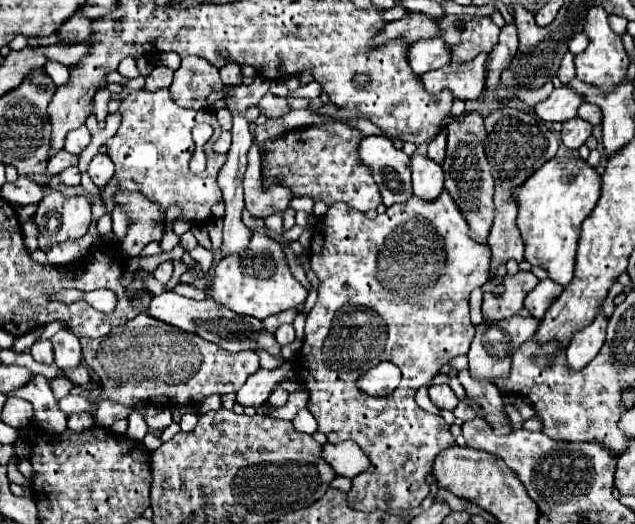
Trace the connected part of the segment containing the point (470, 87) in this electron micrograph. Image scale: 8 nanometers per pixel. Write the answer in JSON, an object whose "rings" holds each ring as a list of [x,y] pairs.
{"rings":[[[481,53],[473,61],[463,65],[445,65],[443,69],[429,71],[421,77],[427,93],[441,93],[449,89],[455,99],[467,101],[477,99],[485,89],[485,61],[487,55]]]}

